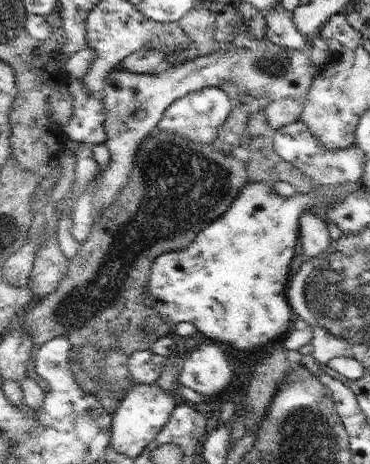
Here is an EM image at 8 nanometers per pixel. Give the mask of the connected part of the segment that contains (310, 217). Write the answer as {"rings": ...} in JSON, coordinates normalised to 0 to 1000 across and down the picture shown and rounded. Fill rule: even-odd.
{"rings":[[[827,450],[808,470],[808,515],[827,556],[859,554],[895,522],[884,474]]]}

